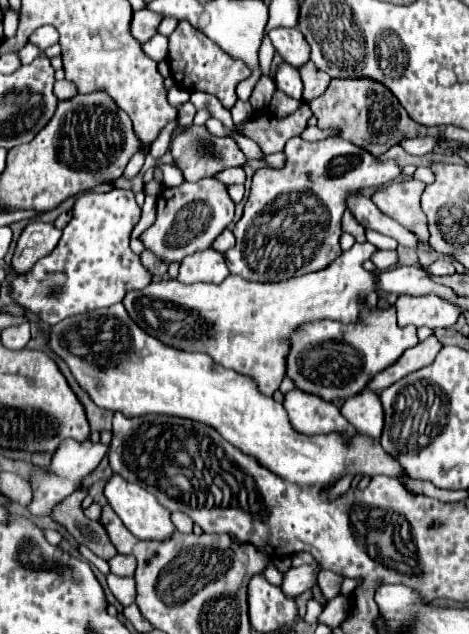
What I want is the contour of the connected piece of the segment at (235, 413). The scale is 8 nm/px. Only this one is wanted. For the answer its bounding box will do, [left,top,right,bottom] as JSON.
[48,304,404,488]

